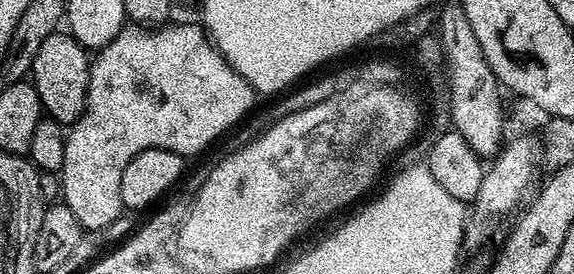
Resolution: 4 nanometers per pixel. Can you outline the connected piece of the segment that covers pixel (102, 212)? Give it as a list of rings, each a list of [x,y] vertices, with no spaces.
[[[131,23],[124,27],[104,48],[94,54],[91,62],[91,74],[89,75],[89,87],[87,88],[87,108],[83,114],[75,120],[66,134],[65,163],[61,170],[62,200],[77,215],[79,222],[83,224],[84,230],[98,230],[113,223],[124,212],[123,200],[121,199],[121,175],[125,167],[141,151],[150,149],[164,149],[179,153],[185,159],[191,159],[194,153],[207,149],[226,129],[231,129],[251,108],[255,105],[257,94],[251,84],[244,79],[228,61],[219,54],[219,50],[211,43],[211,38],[198,24],[195,25],[171,25],[166,27],[144,27],[138,23]]]

